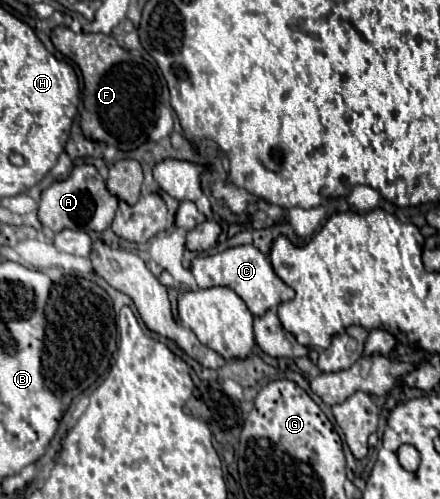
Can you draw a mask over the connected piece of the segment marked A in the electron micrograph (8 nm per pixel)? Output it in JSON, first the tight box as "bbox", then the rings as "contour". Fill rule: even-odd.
{"bbox":[38,164,118,232],"contour":[[[82,164],[72,170],[66,180],[58,180],[42,192],[40,206],[38,206],[38,220],[44,228],[52,232],[60,232],[64,228],[70,230],[84,230],[84,232],[102,232],[110,226],[118,208],[118,200],[108,194],[102,176],[96,172],[94,166]]]}

